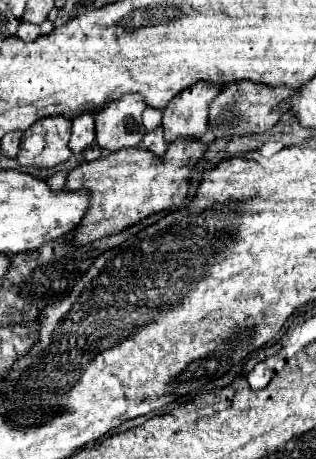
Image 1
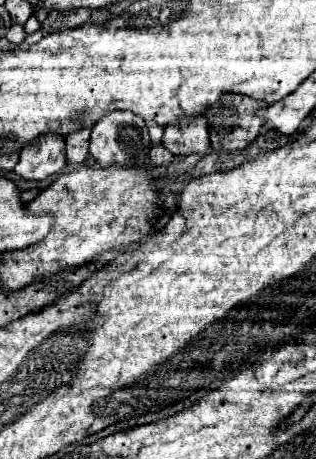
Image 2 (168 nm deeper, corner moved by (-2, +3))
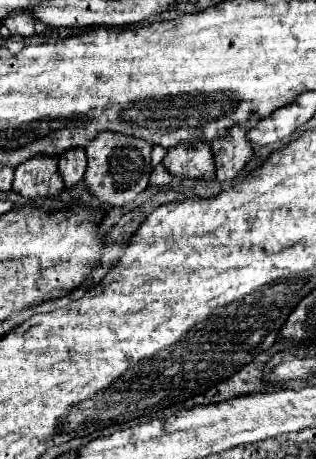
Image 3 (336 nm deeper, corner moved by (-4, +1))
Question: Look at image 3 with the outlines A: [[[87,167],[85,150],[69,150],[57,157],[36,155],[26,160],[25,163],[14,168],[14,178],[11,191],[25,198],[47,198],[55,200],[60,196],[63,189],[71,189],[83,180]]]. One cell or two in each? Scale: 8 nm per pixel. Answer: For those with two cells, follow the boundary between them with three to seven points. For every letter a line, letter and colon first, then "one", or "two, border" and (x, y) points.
A: two, border (57, 157), (57, 172), (65, 187)

